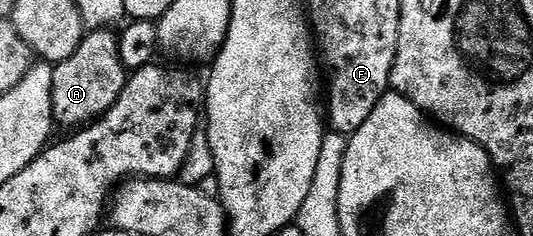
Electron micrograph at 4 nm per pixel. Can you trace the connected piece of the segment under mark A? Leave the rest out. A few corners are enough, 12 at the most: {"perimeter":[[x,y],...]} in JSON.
{"perimeter":[[112,30],[52,68],[52,118],[76,130],[109,112],[129,69]]}

